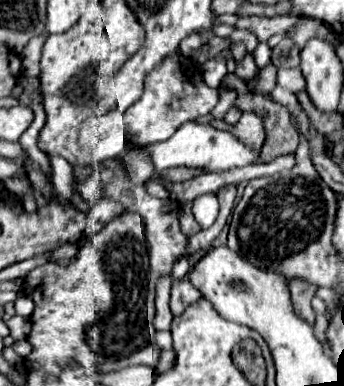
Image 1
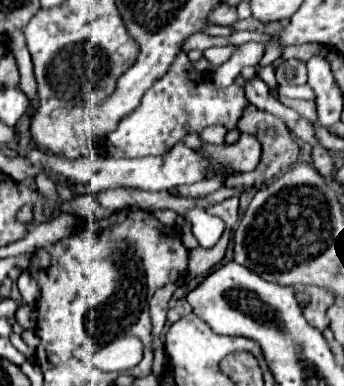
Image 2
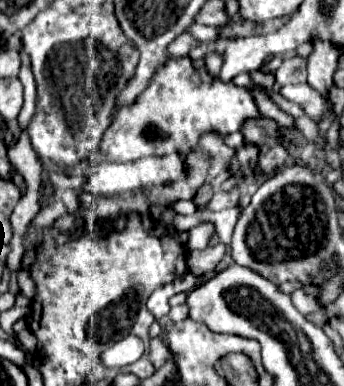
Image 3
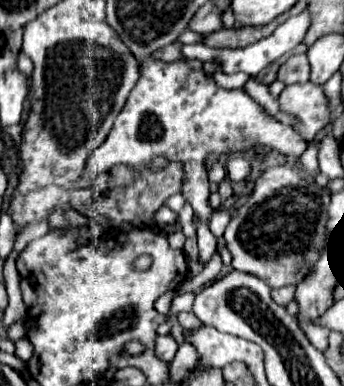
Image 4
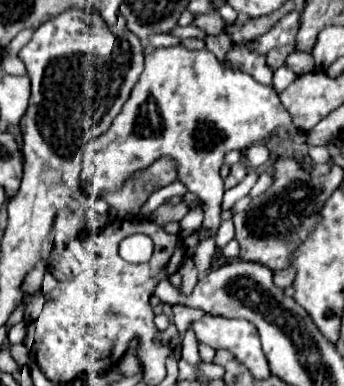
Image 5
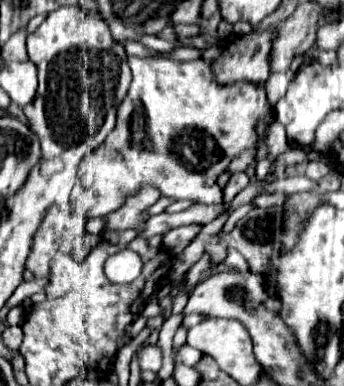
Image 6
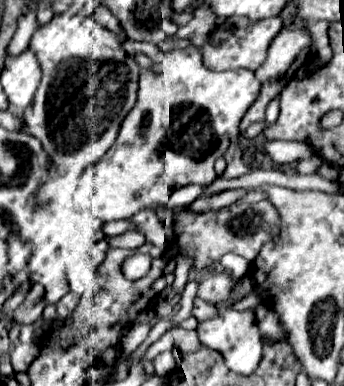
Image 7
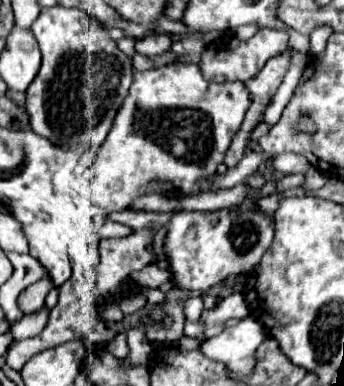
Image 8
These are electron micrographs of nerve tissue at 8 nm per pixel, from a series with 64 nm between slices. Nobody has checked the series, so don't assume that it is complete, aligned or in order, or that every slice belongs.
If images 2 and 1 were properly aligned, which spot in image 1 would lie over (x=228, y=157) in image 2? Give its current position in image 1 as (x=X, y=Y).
(x=230, y=139)

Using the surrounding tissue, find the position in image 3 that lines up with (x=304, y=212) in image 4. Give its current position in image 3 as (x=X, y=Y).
(x=307, y=211)

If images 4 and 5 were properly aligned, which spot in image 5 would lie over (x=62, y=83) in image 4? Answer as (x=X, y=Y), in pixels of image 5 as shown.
(x=59, y=92)

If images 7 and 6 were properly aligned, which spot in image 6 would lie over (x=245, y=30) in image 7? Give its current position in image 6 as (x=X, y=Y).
(x=247, y=35)

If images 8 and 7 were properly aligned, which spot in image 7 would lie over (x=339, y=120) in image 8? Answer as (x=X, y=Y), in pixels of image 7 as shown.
(x=340, y=108)

